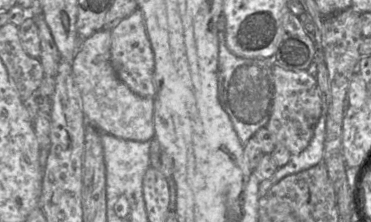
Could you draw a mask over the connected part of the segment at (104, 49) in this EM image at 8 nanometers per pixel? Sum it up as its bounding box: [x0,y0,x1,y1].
[72,28,155,141]

